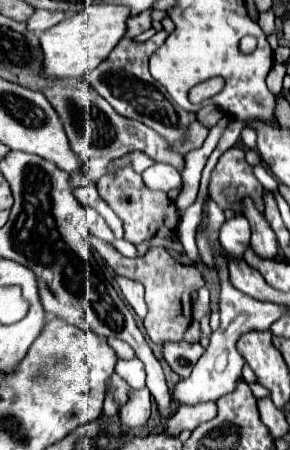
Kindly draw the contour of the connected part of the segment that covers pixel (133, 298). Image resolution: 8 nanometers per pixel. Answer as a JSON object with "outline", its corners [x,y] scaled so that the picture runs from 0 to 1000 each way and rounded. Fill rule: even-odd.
{"outline":[[[397,613],[397,622],[403,622],[403,631],[410,631],[417,649],[424,649],[424,662],[459,680],[466,698],[486,711],[500,711],[500,702],[507,702],[507,676],[493,667],[493,636],[472,631],[472,627],[459,627],[459,622],[438,622],[424,613]]]}

